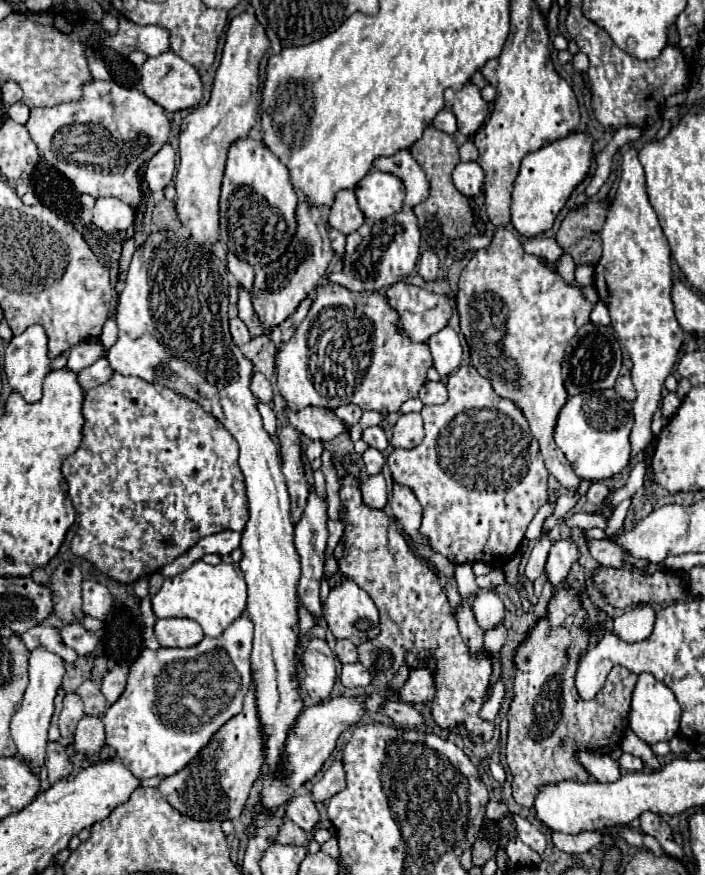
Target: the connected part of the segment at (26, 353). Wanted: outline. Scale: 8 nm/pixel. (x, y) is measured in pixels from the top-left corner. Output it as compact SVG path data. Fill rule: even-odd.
M40 324L26 328L10 340L4 370L12 390L20 392L28 402L40 400L44 376L50 372L48 336Z

